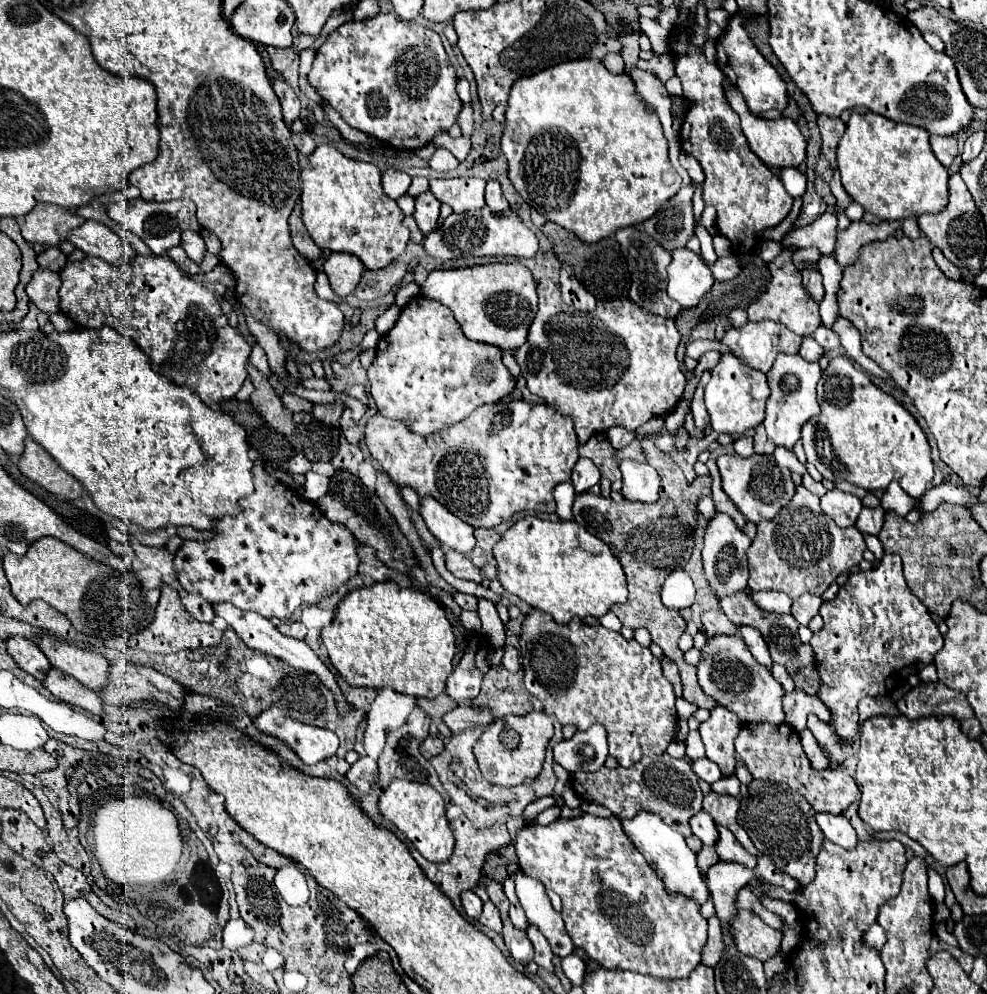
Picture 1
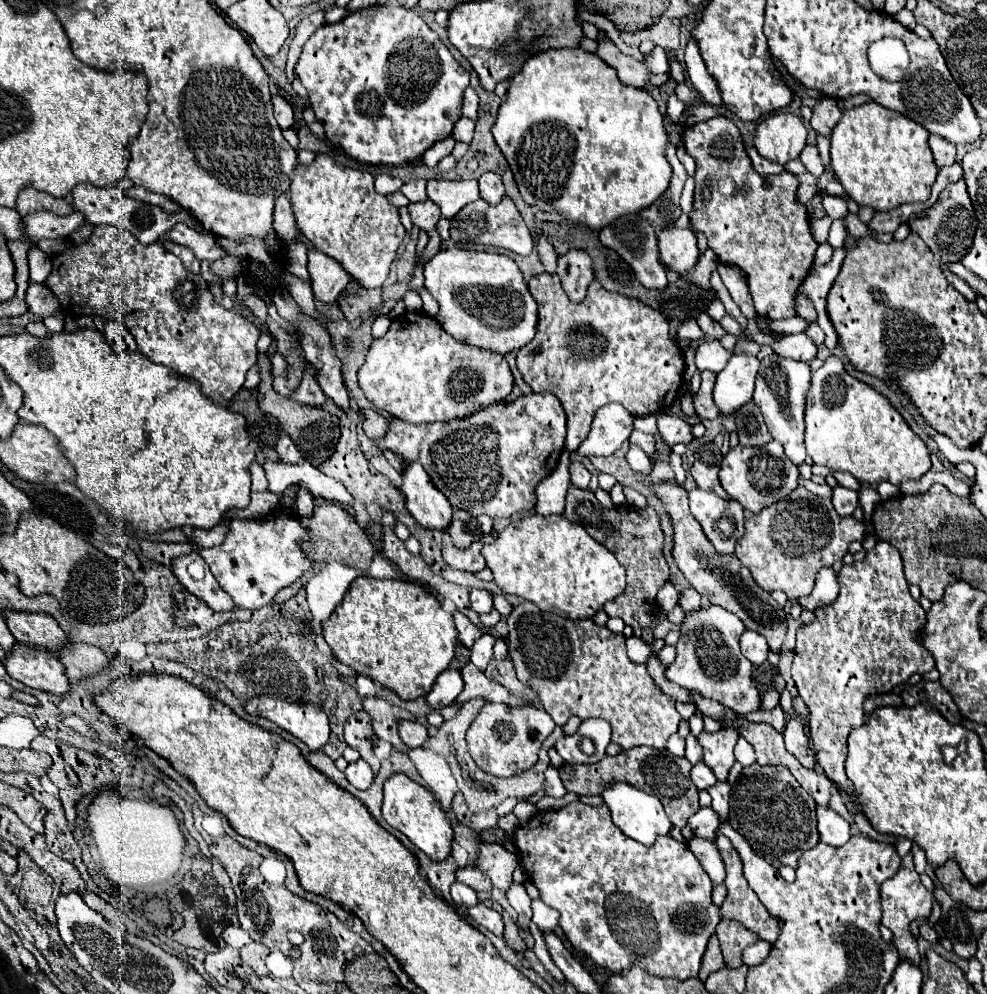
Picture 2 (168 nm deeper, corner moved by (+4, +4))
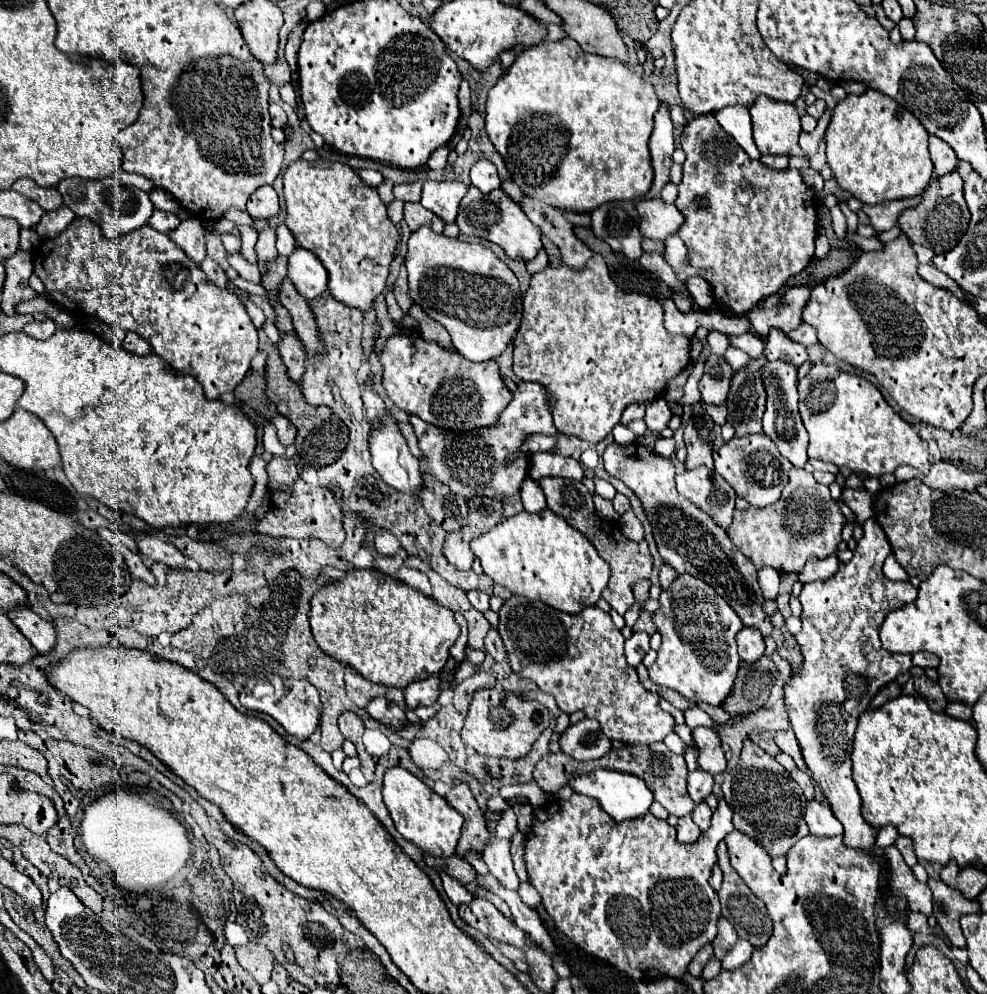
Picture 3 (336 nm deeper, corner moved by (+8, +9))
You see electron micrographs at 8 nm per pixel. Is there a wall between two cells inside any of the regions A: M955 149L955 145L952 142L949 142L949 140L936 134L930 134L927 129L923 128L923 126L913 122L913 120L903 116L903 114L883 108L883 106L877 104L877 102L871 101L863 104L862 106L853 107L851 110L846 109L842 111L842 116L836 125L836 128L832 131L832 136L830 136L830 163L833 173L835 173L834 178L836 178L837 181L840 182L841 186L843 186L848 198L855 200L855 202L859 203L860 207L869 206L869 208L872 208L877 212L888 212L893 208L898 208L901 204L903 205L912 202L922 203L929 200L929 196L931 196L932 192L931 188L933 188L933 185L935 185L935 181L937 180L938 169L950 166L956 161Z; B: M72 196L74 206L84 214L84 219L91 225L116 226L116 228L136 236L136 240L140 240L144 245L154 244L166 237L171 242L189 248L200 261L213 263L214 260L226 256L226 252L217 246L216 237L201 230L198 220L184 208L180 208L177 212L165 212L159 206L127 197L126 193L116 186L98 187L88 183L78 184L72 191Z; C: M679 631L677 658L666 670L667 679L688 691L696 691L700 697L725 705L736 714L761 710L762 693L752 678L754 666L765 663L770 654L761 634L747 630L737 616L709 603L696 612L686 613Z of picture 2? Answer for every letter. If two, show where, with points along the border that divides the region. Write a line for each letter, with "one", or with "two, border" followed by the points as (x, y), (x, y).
A: two, border (930, 134), (927, 142), (934, 164), (938, 168)
B: two, border (200, 229), (179, 222), (166, 236)
C: two, border (745, 628), (739, 637), (738, 644), (741, 652), (754, 665)

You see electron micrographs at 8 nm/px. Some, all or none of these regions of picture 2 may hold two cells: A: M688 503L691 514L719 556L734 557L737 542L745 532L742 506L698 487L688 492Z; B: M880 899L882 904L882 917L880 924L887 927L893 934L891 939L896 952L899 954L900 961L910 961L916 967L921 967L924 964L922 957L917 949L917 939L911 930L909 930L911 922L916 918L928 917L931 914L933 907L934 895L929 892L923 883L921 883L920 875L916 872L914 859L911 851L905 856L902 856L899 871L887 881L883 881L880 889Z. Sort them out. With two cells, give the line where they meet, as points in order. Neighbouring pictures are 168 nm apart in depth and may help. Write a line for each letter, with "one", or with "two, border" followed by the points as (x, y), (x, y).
A: one
B: one

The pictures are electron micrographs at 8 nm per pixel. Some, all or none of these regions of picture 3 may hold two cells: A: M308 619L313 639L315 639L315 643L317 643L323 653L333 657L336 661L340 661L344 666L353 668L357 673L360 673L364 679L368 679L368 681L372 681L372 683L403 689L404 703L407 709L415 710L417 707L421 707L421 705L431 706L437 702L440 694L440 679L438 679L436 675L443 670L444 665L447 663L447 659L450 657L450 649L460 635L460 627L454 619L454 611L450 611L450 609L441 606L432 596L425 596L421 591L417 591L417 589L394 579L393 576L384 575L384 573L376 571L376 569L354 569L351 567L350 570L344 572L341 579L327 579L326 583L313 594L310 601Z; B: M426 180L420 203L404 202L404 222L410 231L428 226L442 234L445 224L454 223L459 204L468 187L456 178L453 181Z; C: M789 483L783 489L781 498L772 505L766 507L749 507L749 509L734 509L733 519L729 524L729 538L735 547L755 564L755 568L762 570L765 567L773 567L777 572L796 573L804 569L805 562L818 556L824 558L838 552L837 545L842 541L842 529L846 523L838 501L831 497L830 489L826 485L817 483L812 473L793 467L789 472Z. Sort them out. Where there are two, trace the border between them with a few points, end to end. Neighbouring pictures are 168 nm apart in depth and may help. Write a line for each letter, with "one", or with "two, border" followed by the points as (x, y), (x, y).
A: two, border (435, 675), (431, 674), (425, 678), (416, 679), (403, 689)
B: two, border (420, 202), (423, 207), (434, 212), (445, 223)
C: one

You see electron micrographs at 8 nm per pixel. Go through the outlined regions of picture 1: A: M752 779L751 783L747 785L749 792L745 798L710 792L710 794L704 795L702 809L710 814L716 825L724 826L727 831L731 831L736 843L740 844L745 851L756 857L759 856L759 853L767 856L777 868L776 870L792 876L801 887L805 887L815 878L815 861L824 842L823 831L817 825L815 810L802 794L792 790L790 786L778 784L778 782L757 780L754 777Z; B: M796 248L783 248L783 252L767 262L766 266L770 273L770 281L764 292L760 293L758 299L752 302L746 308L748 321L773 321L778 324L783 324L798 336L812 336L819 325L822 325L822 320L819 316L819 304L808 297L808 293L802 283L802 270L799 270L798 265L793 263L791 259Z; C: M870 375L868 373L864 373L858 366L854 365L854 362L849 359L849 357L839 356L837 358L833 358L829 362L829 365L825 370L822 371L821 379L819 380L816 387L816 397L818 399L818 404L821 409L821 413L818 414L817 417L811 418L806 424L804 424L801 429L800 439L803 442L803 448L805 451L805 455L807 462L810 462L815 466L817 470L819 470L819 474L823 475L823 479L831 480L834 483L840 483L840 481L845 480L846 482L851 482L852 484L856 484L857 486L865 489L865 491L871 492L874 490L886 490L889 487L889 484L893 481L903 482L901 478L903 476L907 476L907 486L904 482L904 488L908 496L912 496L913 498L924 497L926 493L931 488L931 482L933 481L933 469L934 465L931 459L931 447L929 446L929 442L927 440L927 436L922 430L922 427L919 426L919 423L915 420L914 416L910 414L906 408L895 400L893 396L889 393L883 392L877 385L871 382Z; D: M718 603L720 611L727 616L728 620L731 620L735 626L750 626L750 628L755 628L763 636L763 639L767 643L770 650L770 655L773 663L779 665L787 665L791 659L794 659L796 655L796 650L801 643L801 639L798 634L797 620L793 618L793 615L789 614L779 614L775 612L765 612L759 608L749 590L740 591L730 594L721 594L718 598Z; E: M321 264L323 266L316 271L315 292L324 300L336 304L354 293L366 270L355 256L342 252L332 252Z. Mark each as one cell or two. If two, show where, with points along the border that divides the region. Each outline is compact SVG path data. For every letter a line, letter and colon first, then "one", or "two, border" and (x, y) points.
A: two, border (738, 797), (736, 820), (759, 852)
B: one
C: one
D: one
E: two, border (319, 269), (326, 276), (330, 288), (341, 299)

